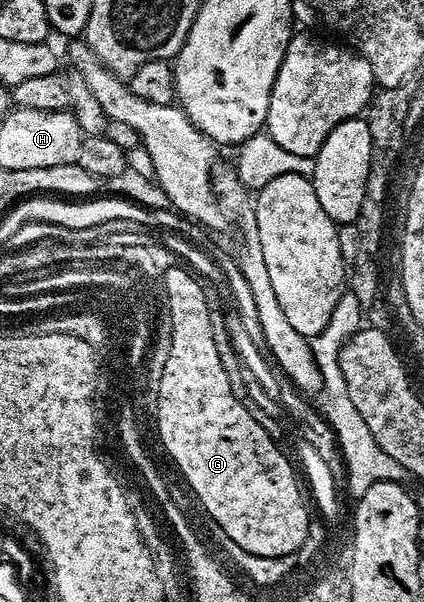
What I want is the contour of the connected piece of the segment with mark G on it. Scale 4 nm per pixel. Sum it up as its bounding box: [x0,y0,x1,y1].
[159,268,309,558]

